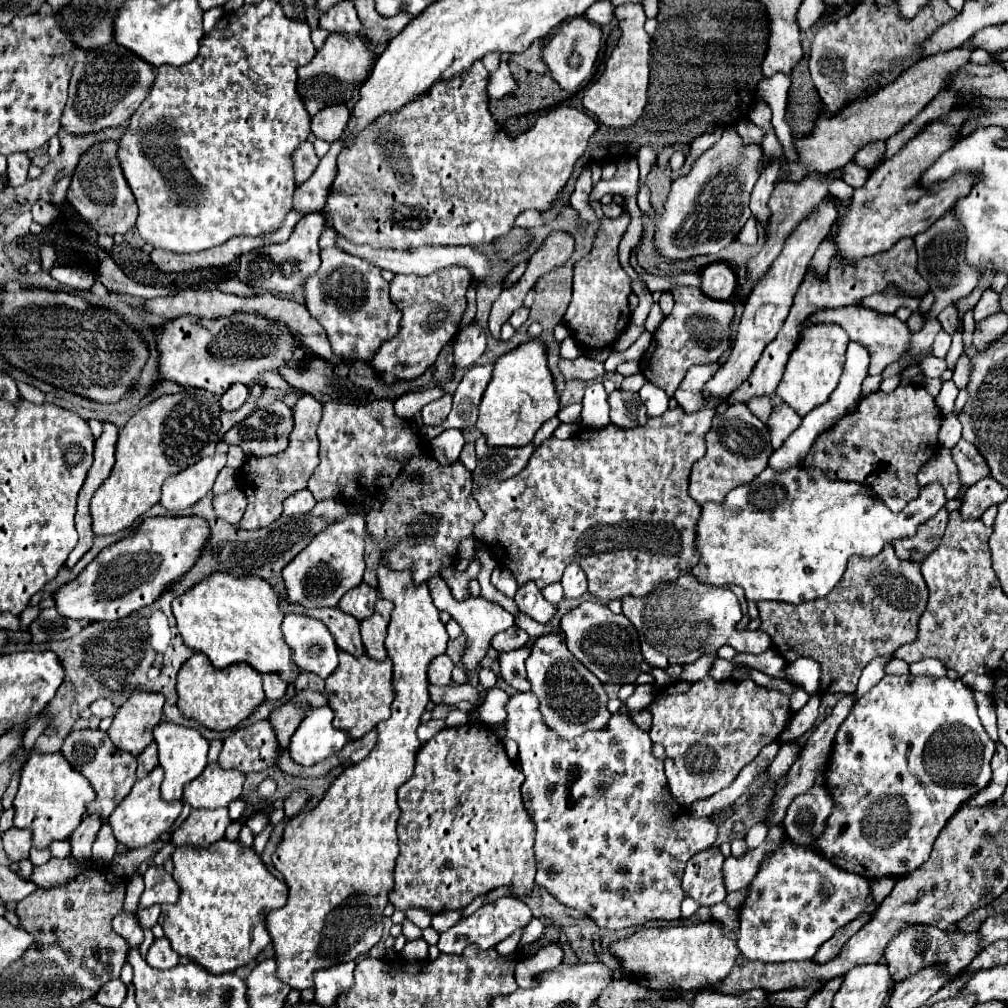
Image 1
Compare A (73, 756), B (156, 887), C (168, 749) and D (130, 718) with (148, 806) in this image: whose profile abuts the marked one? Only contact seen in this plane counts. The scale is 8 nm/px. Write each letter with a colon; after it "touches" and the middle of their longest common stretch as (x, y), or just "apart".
A: touches (129, 791)
B: apart
C: touches (160, 786)
D: apart

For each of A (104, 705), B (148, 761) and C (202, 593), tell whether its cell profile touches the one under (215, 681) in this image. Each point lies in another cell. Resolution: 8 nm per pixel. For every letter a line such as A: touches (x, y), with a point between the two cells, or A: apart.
A: apart
B: apart
C: touches (229, 665)

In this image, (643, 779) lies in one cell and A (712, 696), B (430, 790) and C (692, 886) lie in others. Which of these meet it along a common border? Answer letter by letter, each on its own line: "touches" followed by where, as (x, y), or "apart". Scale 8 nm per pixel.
A: touches (670, 790)
B: touches (530, 819)
C: touches (685, 867)

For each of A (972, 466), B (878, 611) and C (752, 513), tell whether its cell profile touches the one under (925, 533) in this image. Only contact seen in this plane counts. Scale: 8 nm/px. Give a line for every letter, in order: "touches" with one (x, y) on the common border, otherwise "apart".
A: apart
B: touches (902, 558)
C: touches (918, 526)

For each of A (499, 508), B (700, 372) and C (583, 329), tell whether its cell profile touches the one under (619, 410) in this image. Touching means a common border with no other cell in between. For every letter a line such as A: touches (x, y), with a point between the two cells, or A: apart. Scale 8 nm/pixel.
A: touches (630, 427)
B: apart
C: apart

